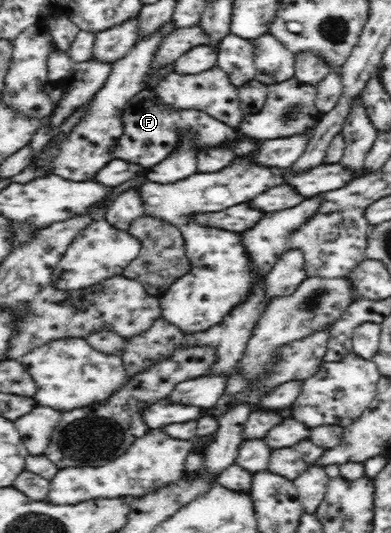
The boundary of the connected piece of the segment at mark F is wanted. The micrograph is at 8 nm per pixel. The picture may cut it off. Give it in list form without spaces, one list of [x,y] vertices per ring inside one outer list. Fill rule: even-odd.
[[[152,88],[142,89],[137,92],[126,104],[126,108],[122,110],[122,137],[119,138],[117,146],[113,149],[115,159],[120,159],[144,167],[146,170],[158,164],[160,160],[164,160],[172,150],[176,151],[176,144],[179,142],[182,132],[191,132],[195,134],[194,142],[196,148],[210,148],[210,146],[220,146],[226,142],[234,142],[234,152],[238,156],[242,154],[250,154],[250,152],[259,152],[260,140],[252,138],[244,138],[239,140],[241,136],[238,128],[232,128],[212,118],[205,112],[198,110],[178,110],[165,106],[163,102],[157,100],[156,93]]]

